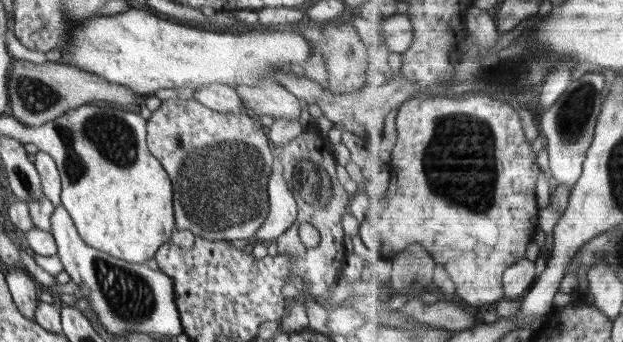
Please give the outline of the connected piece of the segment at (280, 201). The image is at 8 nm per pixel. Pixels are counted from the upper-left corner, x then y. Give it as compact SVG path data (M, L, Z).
M279 161L272 166L268 180L269 212L265 222L259 227L253 241L275 240L294 225L298 215L298 202L289 185L283 178L283 169Z

